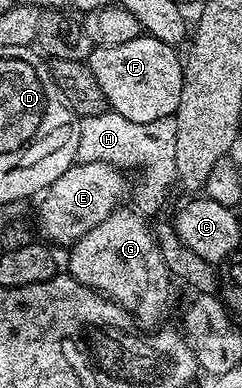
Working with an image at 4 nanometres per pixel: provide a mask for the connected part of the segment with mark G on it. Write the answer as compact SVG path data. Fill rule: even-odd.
M117 207L110 216L102 219L102 223L98 223L98 227L86 231L82 239L71 245L67 250L66 273L78 283L121 305L145 330L152 331L163 322L160 320L168 301L170 274L149 222L135 208L124 208Z

